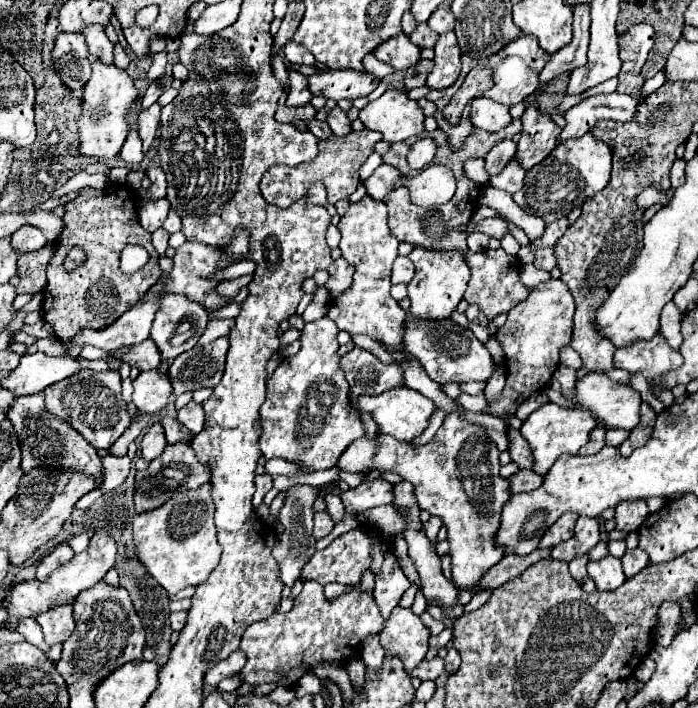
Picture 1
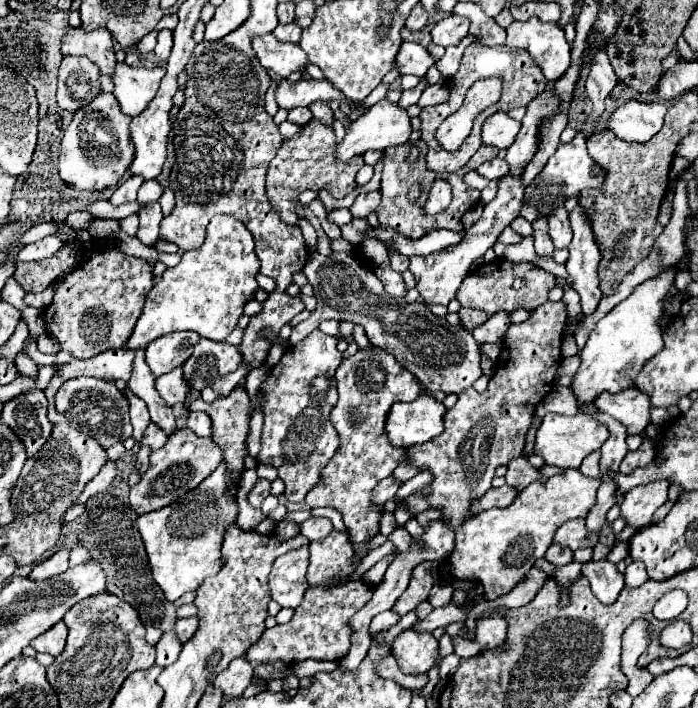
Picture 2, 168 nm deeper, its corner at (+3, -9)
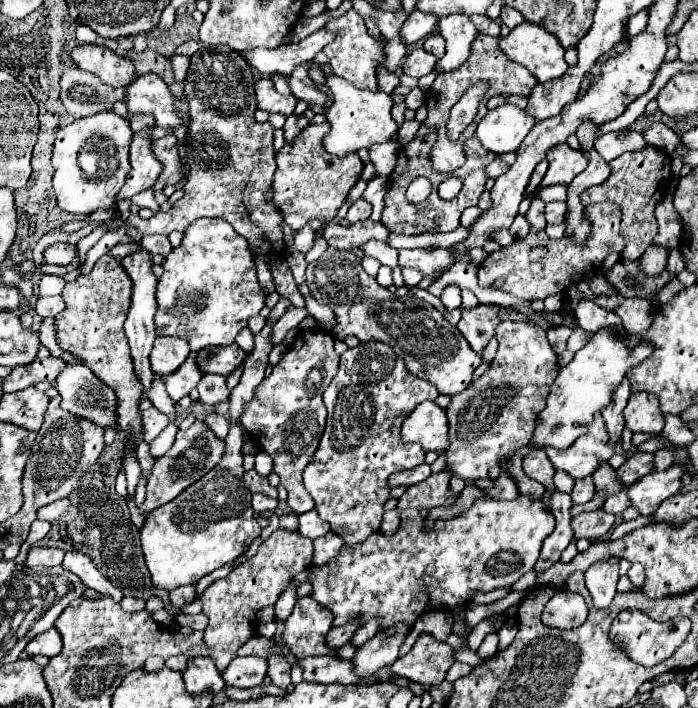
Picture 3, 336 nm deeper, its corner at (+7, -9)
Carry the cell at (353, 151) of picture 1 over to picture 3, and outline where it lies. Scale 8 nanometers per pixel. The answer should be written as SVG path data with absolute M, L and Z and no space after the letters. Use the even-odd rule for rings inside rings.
M328 123L308 125L292 145L284 145L276 153L276 173L274 173L274 205L280 209L284 221L294 229L302 229L310 219L328 221L334 219L340 205L346 201L348 191L360 179L362 161L358 153L350 157L330 157L322 145L322 137L330 129Z

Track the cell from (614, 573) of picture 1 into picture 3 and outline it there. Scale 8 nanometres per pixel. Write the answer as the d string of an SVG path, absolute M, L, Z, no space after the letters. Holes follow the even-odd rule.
M594 563L586 571L586 587L592 595L592 601L596 607L608 607L610 601L616 595L616 583L618 583L618 565L616 563Z

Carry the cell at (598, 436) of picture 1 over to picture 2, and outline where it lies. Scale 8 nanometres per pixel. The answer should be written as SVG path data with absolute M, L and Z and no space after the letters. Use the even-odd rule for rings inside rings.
M600 449L590 453L590 457L586 457L580 465L580 471L588 477L598 477L600 475Z

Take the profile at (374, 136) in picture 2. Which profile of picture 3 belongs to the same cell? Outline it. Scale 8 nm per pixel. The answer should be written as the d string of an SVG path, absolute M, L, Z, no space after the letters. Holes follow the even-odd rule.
M330 75L326 77L326 87L332 91L332 107L324 111L326 123L330 125L330 131L324 137L324 149L332 155L344 157L352 151L358 151L362 147L370 147L376 143L386 143L390 139L396 139L398 125L390 115L390 109L394 105L392 97L384 91L362 91L344 81L342 77Z

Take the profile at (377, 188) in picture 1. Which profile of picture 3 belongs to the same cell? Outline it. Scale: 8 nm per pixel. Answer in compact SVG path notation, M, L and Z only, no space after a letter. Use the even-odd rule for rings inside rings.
M358 199L358 201L350 207L346 219L348 219L350 223L358 223L358 221L366 221L366 219L370 217L370 213L372 213L372 205L370 205L368 201L364 201L364 199Z

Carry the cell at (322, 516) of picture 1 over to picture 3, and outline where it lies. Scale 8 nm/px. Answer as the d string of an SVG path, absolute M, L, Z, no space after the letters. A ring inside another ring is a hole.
M312 509L312 511L300 515L300 527L298 527L298 531L300 531L304 537L308 537L308 539L316 539L316 537L320 537L320 535L326 535L326 533L330 531L330 525L326 525L326 523L318 517L316 509Z

